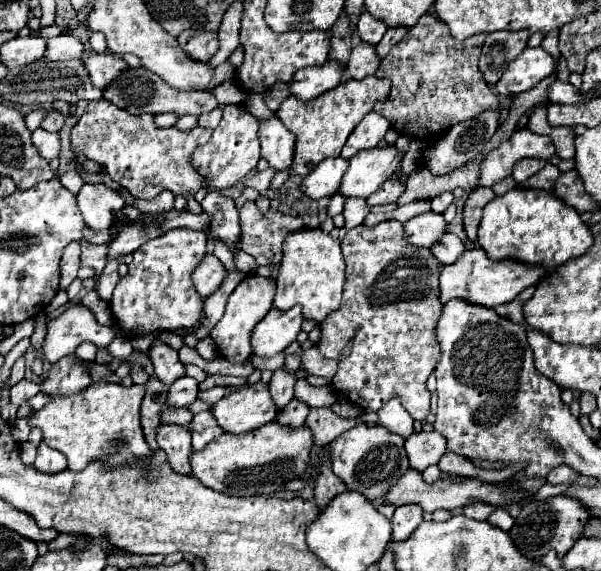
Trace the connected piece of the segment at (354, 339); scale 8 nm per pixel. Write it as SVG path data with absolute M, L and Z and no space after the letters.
M385 220L373 228L357 226L347 230L345 246L341 246L347 262L347 282L343 288L341 308L319 326L321 342L319 352L325 358L339 360L347 344L351 342L351 354L339 360L339 370L333 378L333 388L347 396L349 402L363 410L377 412L387 400L397 396L403 408L419 422L429 416L429 390L425 382L439 360L439 346L435 340L435 326L441 316L443 304L439 302L439 272L443 266L435 262L429 248L415 248L403 236L403 224L397 220Z

